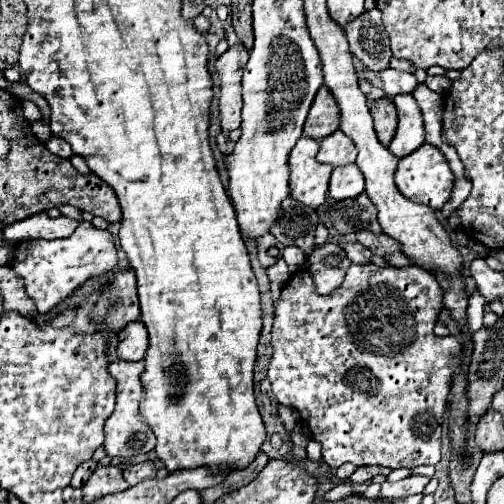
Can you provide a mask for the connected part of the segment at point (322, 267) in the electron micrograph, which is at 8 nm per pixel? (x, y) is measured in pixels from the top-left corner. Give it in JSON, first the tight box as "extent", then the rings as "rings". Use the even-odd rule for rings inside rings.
{"extent":[306,242,352,294],"rings":[[[332,242],[316,248],[306,260],[306,268],[314,278],[318,294],[330,294],[336,290],[336,286],[342,284],[350,264],[352,262],[346,258],[344,250]]]}

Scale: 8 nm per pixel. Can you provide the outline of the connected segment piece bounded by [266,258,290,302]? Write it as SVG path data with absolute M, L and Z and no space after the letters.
M280 258L276 264L272 264L268 270L268 278L270 278L270 286L272 286L272 296L274 296L274 302L276 298L280 296L282 292L282 286L290 280L290 270L288 270L288 264Z

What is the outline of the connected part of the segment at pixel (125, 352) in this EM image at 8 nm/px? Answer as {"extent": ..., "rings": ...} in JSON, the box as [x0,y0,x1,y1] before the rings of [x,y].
{"extent":[118,320,150,362],"rings":[[[140,320],[132,322],[118,334],[118,356],[130,362],[142,360],[148,350],[148,344],[150,342],[146,326]]]}

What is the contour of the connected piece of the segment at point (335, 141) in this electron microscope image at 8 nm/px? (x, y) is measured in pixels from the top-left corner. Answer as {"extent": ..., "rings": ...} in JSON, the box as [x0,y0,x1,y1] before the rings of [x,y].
{"extent":[316,130,356,166],"rings":[[[336,130],[334,134],[326,136],[320,144],[322,146],[316,156],[318,162],[332,164],[332,166],[346,166],[356,160],[356,146],[342,130]]]}

